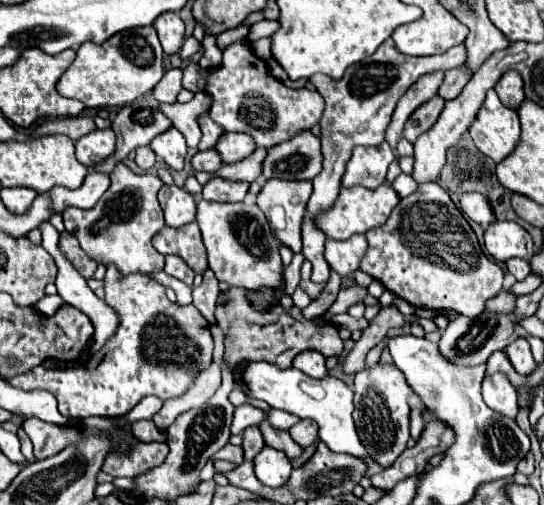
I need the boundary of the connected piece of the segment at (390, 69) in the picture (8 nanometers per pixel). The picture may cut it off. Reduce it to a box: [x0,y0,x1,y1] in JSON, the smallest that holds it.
[308,38,464,216]

